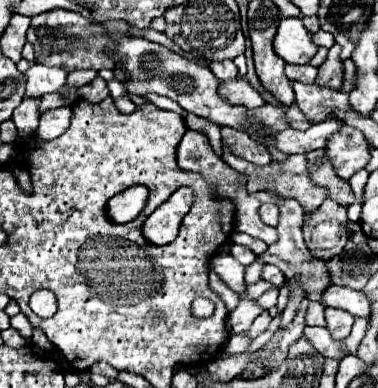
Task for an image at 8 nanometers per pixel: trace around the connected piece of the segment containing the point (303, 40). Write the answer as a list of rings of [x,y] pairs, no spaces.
[[[282,18],[272,44],[286,64],[308,64],[318,50],[300,18]]]

